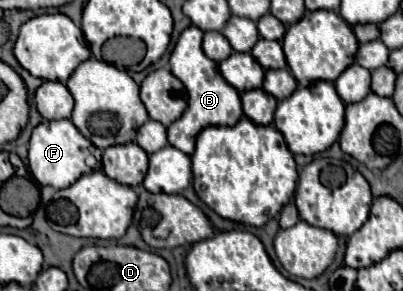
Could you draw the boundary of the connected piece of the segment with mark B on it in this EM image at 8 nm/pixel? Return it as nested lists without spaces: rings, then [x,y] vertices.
[[[190,25],[188,29],[182,31],[172,55],[170,55],[170,67],[172,73],[184,83],[188,91],[188,109],[184,115],[174,121],[168,127],[168,143],[186,155],[194,153],[196,145],[196,135],[208,127],[208,125],[236,125],[238,119],[242,117],[242,103],[240,103],[240,93],[224,81],[224,77],[218,73],[218,65],[208,59],[202,51],[202,31]]]

